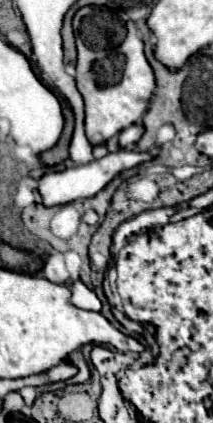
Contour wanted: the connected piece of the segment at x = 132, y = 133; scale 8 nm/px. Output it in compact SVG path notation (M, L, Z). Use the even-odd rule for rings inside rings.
M131 125L131 127L127 127L127 129L123 129L121 133L119 133L119 145L121 147L129 147L129 145L135 145L139 139L141 139L141 135L143 135L143 125Z

